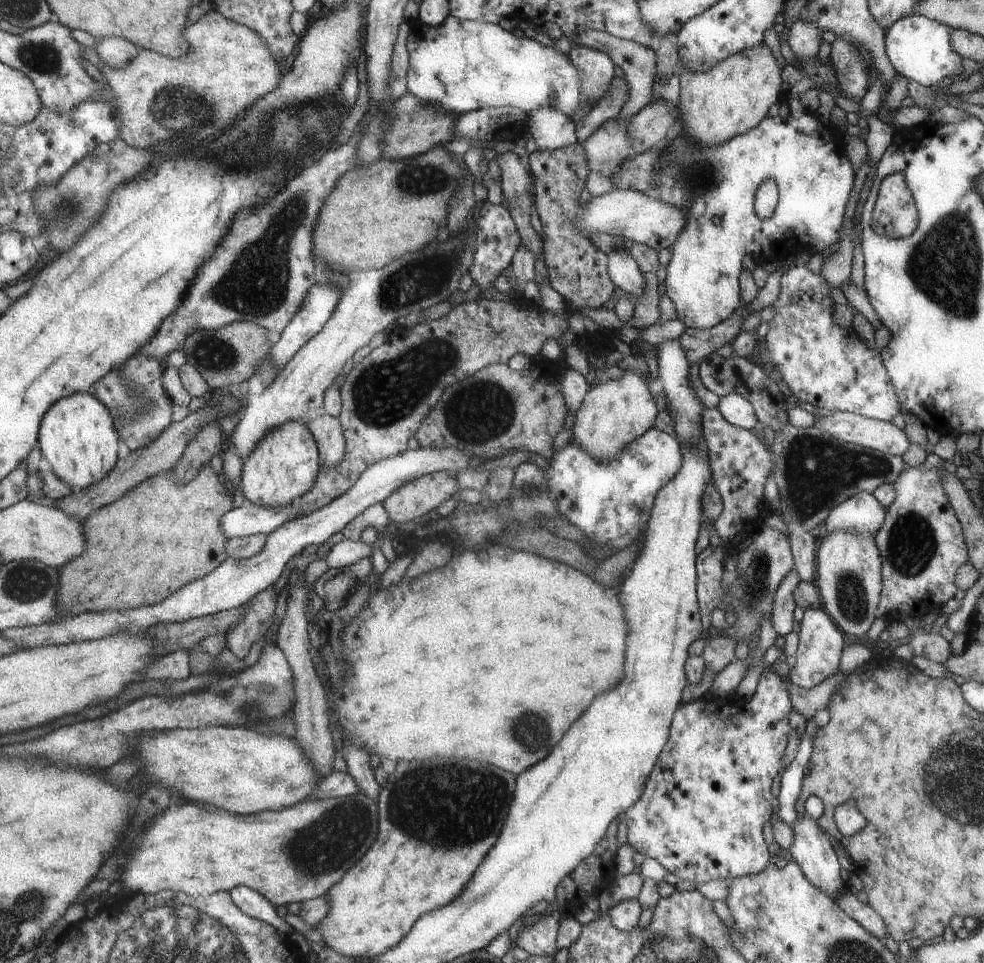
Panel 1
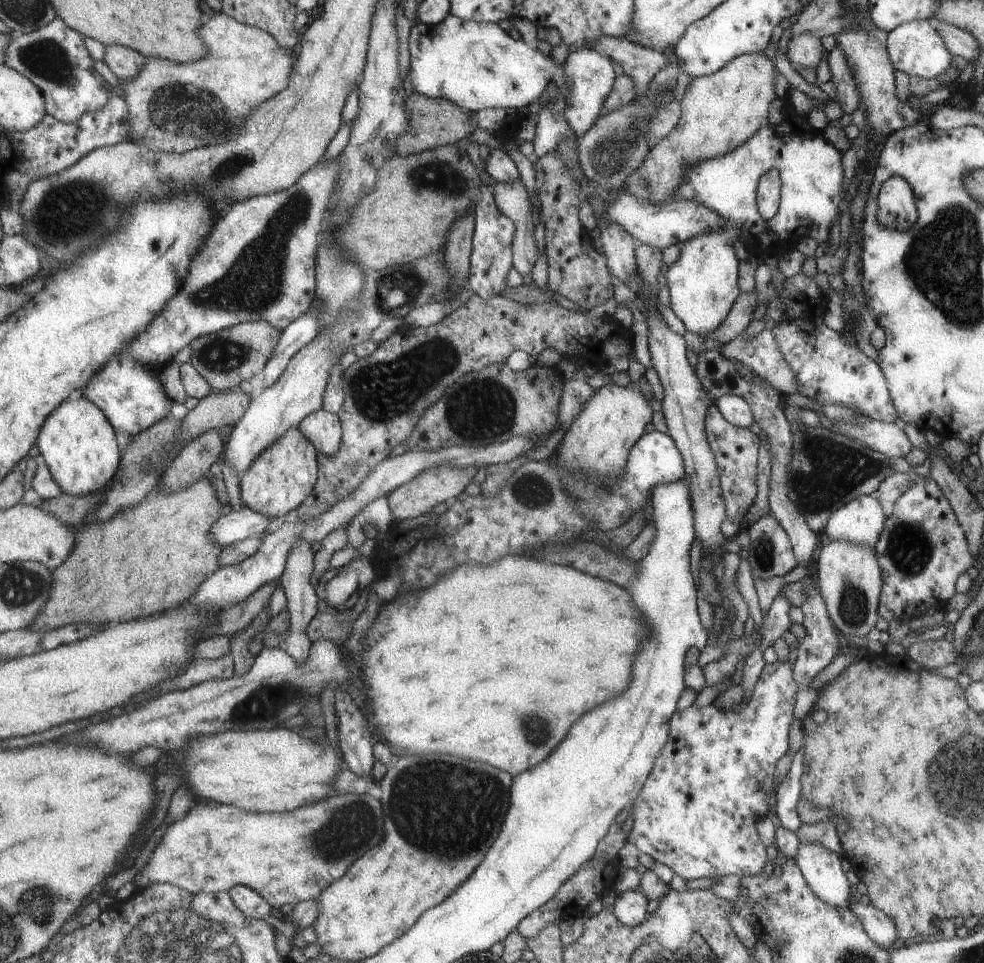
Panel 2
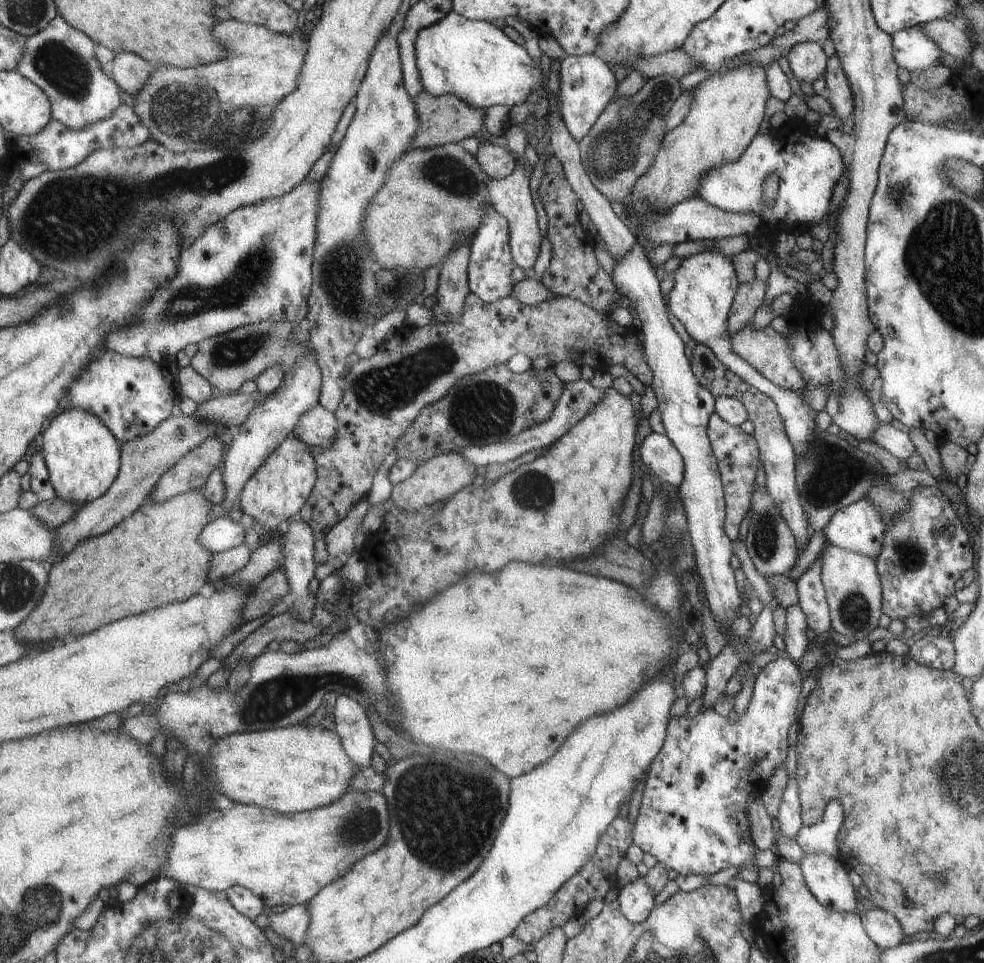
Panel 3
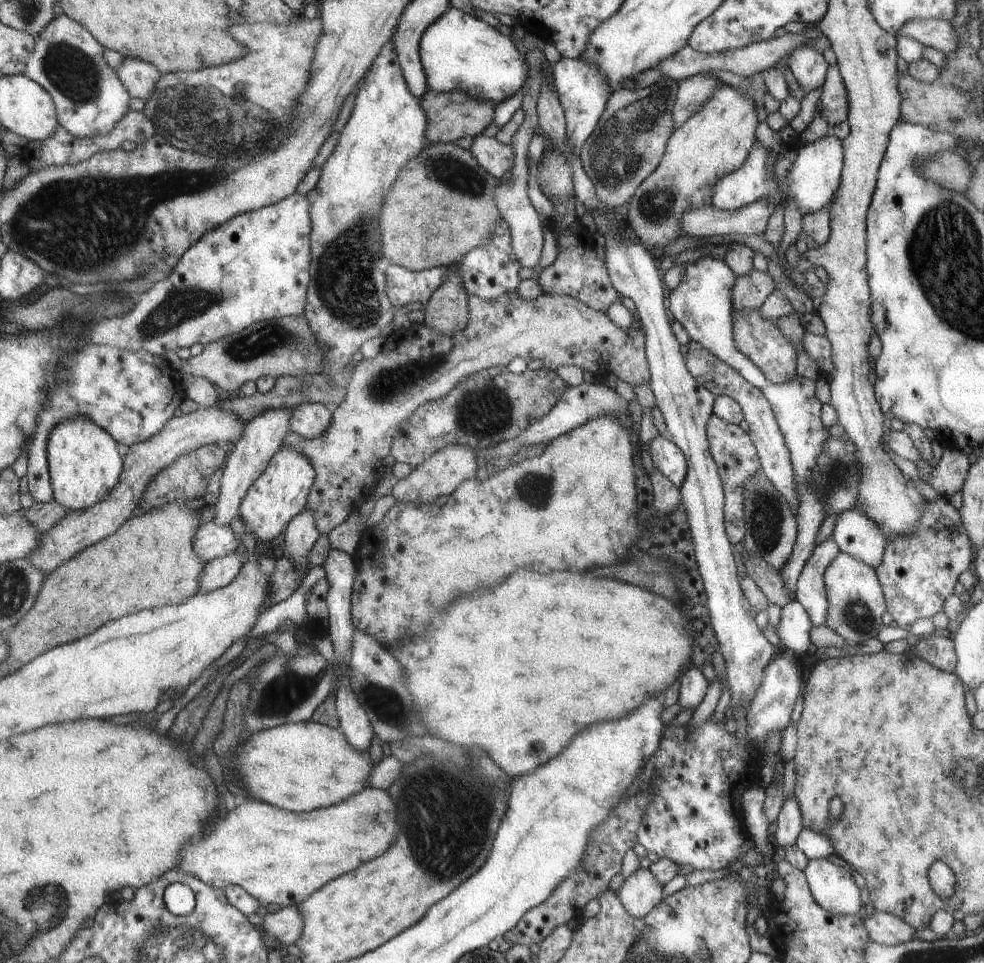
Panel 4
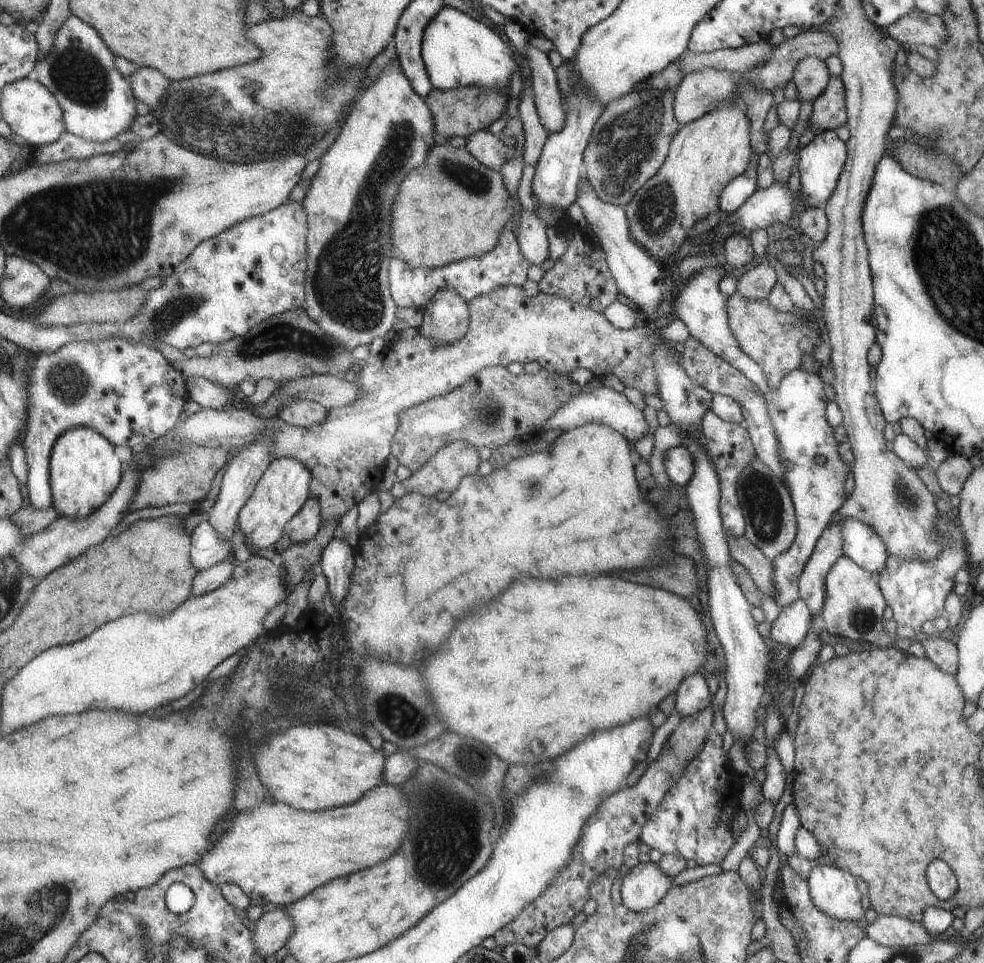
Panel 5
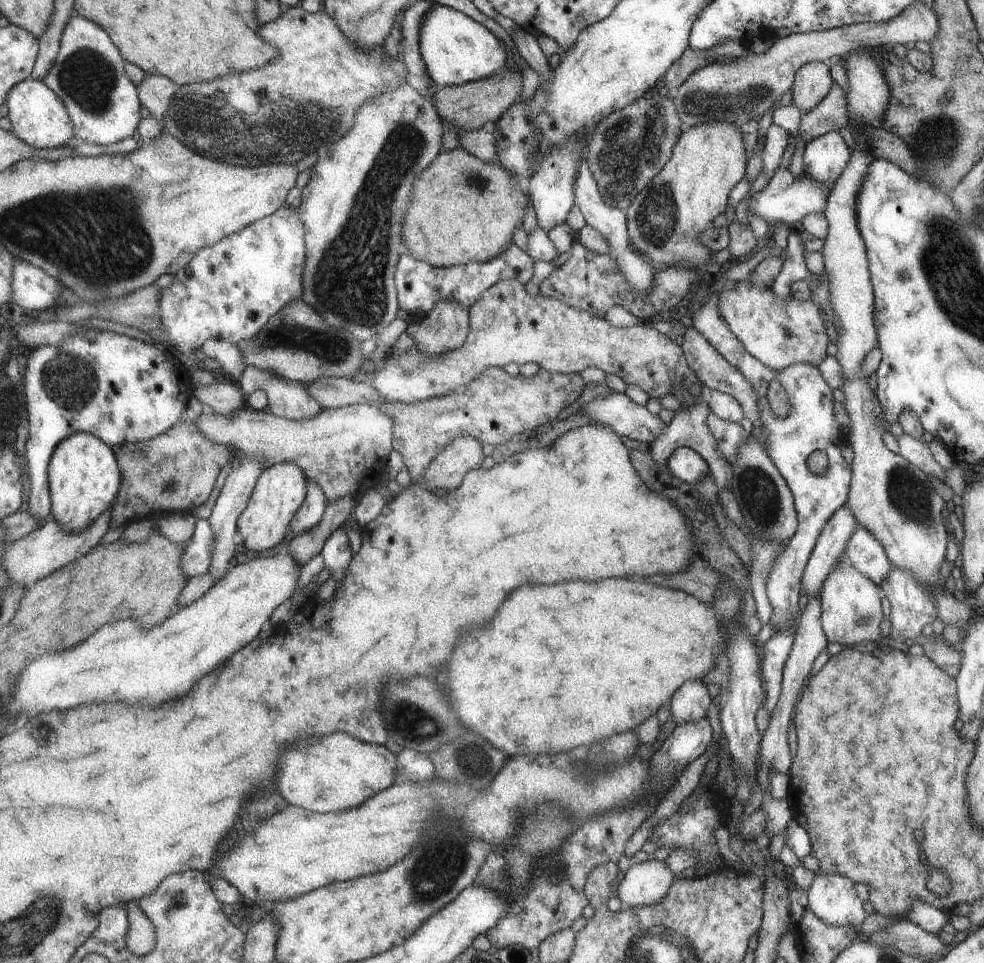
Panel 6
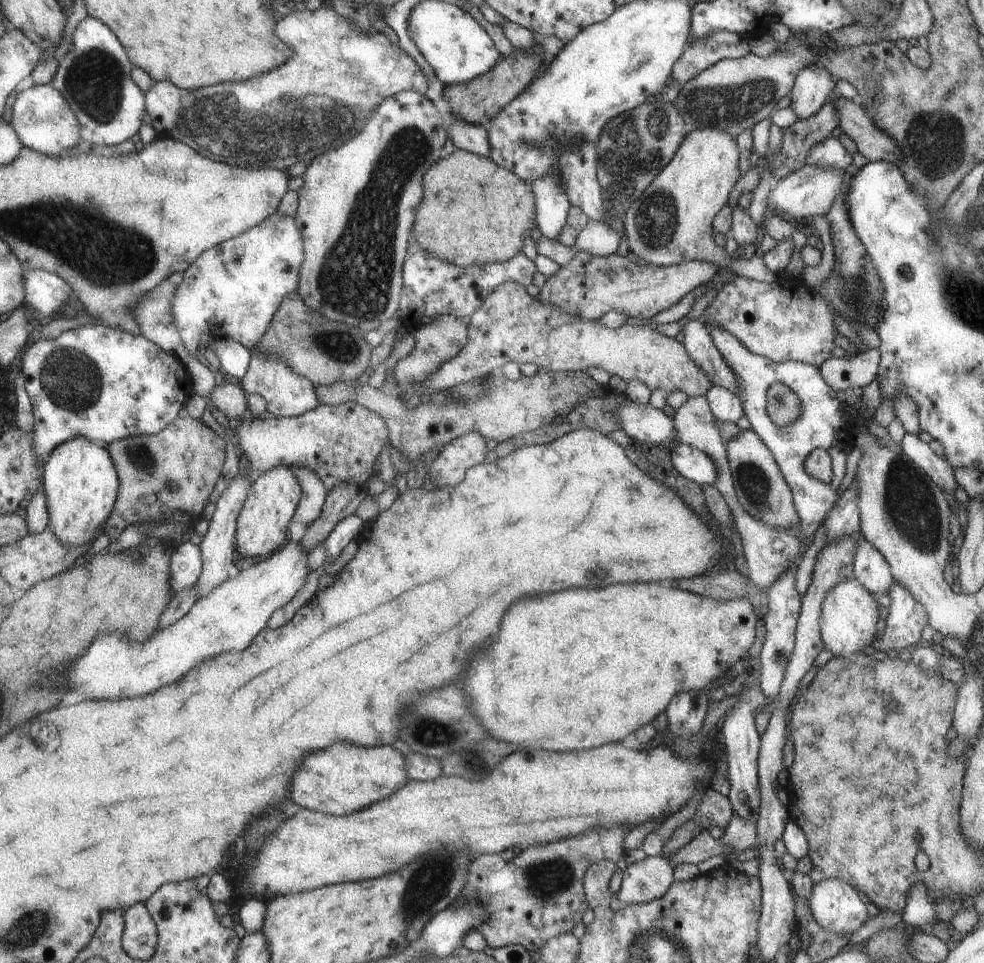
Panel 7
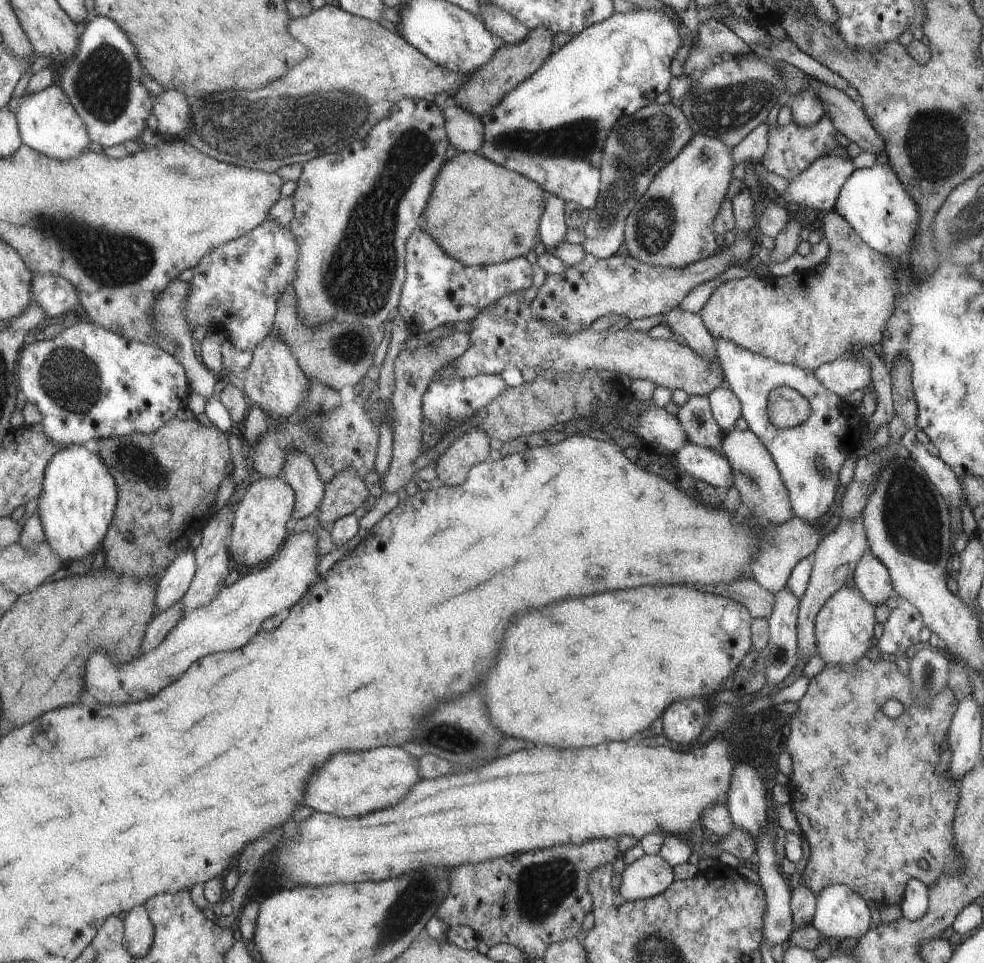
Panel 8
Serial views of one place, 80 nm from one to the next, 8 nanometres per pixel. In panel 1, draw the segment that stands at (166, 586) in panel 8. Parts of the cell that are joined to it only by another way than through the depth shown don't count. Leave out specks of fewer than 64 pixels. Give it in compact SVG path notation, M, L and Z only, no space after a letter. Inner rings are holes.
M241 501L239 506L221 516L219 530L227 540L259 533L268 535L283 521L287 521L288 518L291 520L295 516L295 510L291 511L290 505L262 507Z

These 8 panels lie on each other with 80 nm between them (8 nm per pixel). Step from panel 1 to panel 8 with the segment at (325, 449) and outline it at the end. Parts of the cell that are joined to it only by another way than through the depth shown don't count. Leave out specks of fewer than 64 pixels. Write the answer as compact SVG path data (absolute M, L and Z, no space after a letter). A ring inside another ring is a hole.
M267 333L264 340L252 350L252 359L240 375L243 392L249 403L258 404L271 420L285 420L305 400L309 378L298 365L293 350L277 333Z

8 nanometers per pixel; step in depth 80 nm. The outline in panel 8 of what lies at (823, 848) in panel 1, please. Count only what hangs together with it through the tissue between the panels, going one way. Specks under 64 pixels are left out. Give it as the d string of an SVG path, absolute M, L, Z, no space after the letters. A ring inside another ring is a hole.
M835 883L829 885L819 894L815 895L815 912L813 913L810 925L820 933L823 938L856 938L863 937L869 928L869 908L865 899L861 898L852 887Z

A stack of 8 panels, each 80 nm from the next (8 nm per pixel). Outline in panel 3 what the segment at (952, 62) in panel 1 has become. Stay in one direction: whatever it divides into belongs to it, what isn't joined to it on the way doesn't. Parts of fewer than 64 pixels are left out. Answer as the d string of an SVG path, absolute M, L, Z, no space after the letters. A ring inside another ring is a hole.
M916 26L897 31L891 37L892 55L897 66L909 72L939 65L937 58L943 53L934 41L926 37Z

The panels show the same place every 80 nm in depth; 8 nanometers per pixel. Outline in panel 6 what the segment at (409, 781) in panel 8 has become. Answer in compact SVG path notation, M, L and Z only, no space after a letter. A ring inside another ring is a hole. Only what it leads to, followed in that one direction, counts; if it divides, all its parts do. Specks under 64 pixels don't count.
M331 734L329 738L307 738L301 746L289 746L281 758L274 790L289 805L314 813L337 813L355 809L370 797L387 789L396 778L396 756L384 745L372 745L346 734Z

